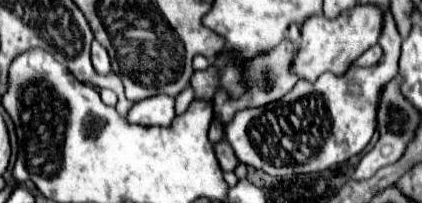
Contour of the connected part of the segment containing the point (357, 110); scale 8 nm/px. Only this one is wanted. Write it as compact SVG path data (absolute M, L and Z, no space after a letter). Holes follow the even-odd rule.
M384 19L384 33L378 43L384 49L384 57L370 69L350 67L344 75L324 73L314 83L300 79L280 101L238 111L224 127L226 141L232 145L236 157L244 165L262 169L268 175L296 175L324 171L362 153L376 131L380 91L398 75L400 33L394 19ZM354 79L362 85L358 97L348 93L348 83Z

